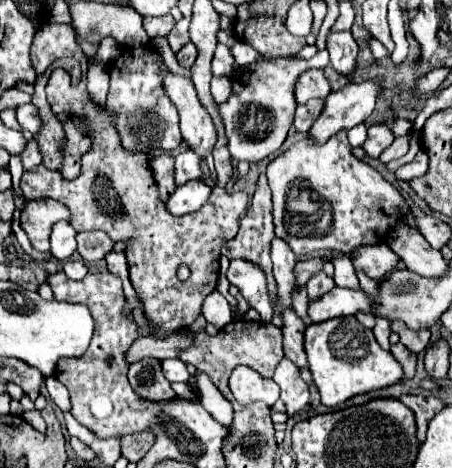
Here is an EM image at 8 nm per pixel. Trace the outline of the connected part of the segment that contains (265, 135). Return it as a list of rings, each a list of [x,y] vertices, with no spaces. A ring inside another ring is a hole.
[[[319,50],[313,58],[301,60],[291,56],[259,56],[255,64],[241,66],[231,76],[231,96],[227,102],[219,104],[219,112],[227,132],[227,148],[233,160],[259,162],[281,148],[287,132],[293,124],[295,102],[295,82],[299,76],[311,68],[323,68],[329,64],[327,50]]]

